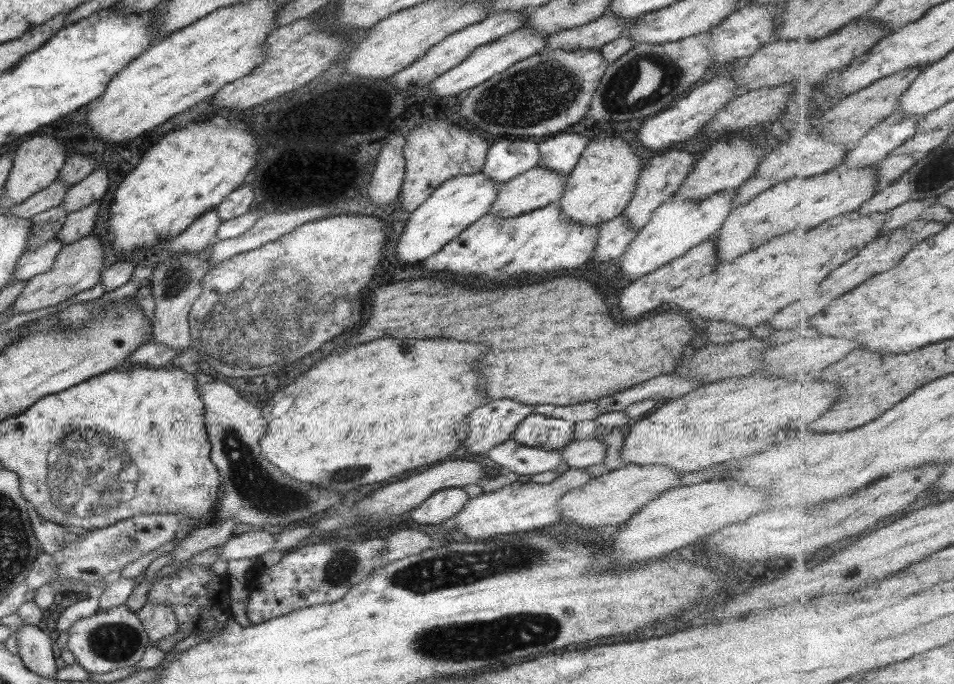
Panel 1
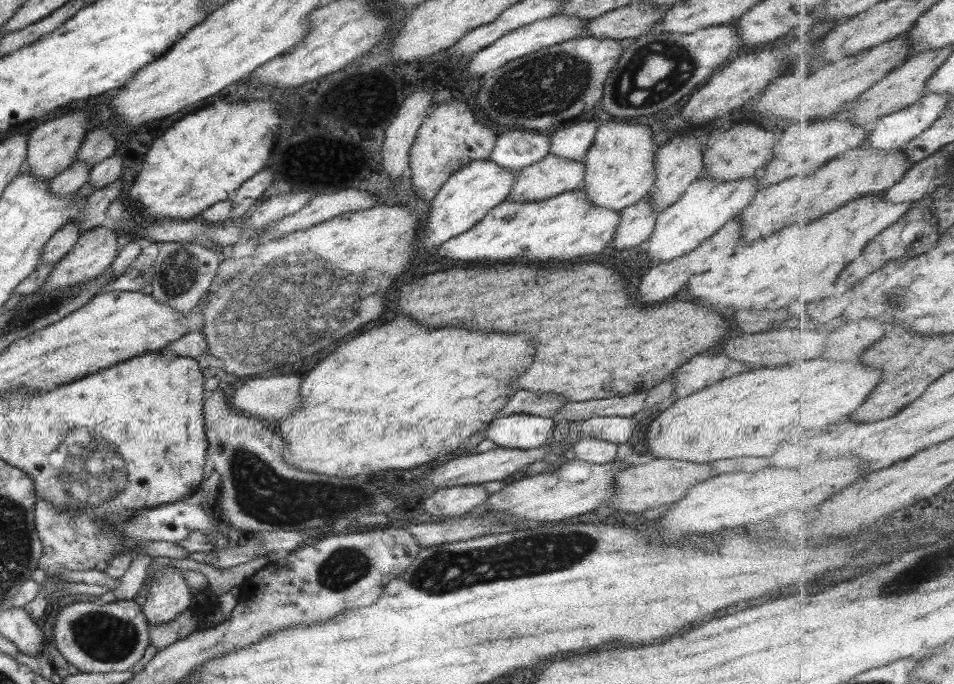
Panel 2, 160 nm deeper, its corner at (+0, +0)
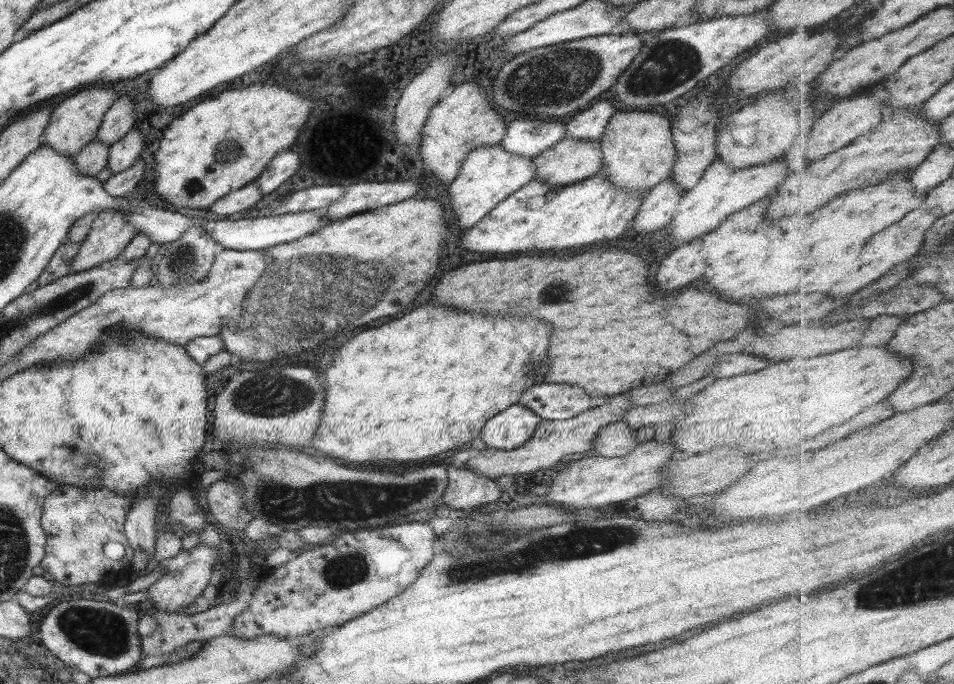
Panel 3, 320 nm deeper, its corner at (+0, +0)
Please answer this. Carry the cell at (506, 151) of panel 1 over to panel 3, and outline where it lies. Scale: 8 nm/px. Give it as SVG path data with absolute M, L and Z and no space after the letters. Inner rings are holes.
M518 117L507 123L499 144L503 150L531 157L564 137L565 123L553 118Z

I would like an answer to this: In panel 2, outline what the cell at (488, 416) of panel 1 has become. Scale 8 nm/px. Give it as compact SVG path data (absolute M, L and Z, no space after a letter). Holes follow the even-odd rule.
M517 389L502 410L498 410L494 417L519 413L554 419L554 414L563 405L564 401L558 394L535 394Z

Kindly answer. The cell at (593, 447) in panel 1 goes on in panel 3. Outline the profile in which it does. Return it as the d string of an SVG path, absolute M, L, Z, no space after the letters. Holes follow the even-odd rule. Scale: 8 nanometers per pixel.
M622 421L604 426L595 438L592 447L595 454L602 457L622 457L635 448L635 432Z

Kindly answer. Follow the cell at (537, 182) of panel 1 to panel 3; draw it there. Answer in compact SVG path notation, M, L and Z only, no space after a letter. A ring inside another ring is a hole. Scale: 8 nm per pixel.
M563 137L539 152L533 160L533 179L561 188L561 185L595 175L602 163L602 152L596 140Z

